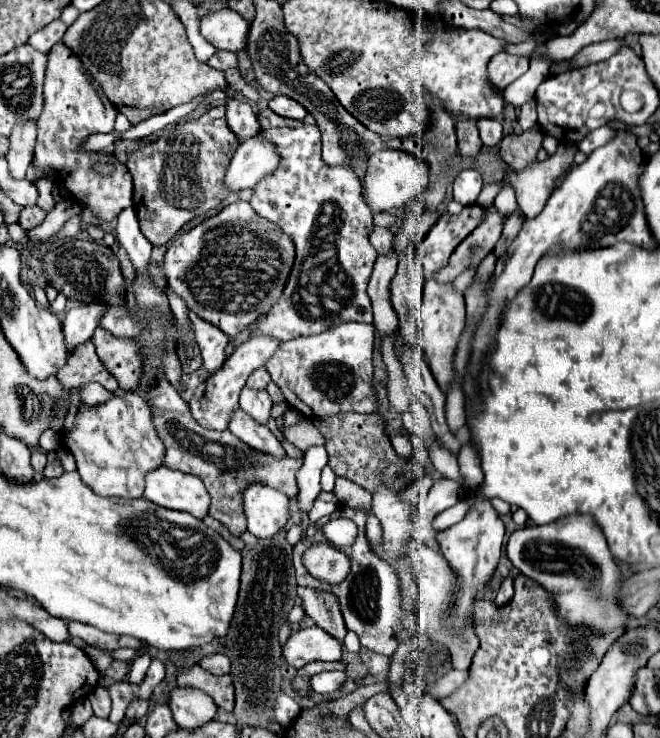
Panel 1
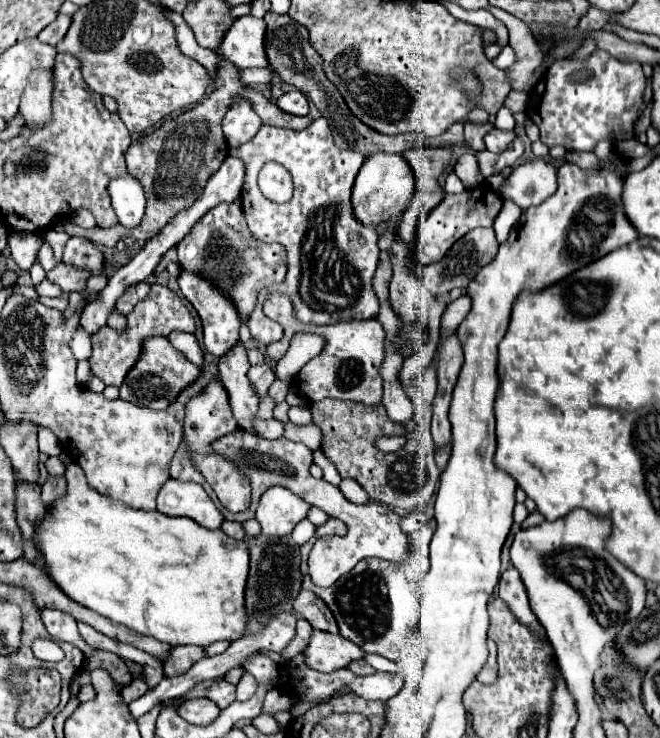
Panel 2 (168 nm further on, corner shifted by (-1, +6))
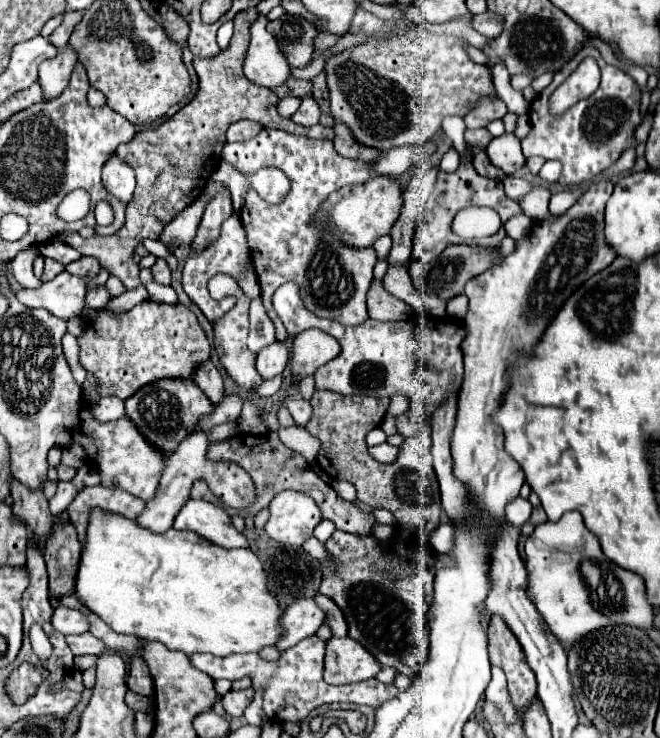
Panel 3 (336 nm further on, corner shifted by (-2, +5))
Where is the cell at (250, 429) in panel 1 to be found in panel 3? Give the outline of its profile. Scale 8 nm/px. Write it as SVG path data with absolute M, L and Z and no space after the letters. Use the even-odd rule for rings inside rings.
M236 288L236 296L238 296L238 304L234 306L234 310L230 310L230 314L226 314L226 318L222 318L222 322L218 322L218 326L214 326L214 346L216 346L216 352L220 356L220 362L222 362L224 370L236 382L236 386L244 392L252 392L252 390L258 390L258 386L262 384L262 378L260 378L260 374L256 372L256 366L254 366L256 356L246 346L250 298L244 292L240 292L240 288Z

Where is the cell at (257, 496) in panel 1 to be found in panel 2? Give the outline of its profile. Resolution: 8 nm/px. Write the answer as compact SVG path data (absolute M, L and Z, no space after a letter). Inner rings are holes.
M271 487L263 493L255 519L263 527L263 535L283 537L289 535L299 521L309 513L311 505L301 501L295 493L289 493L285 487Z

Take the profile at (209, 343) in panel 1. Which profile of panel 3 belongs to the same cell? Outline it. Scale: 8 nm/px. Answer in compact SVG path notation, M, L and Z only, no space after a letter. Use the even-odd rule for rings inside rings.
M232 214L220 230L220 238L216 242L212 242L210 246L206 246L202 252L198 254L190 254L190 258L186 260L184 268L182 268L182 288L184 292L190 296L190 300L204 312L204 316L208 318L208 322L218 322L224 314L228 314L234 304L236 304L236 296L226 296L222 300L214 300L208 292L208 282L212 276L216 274L228 274L234 280L238 280L246 270L248 270L248 260L250 260L250 250L248 250L248 242L246 242L246 234L242 230L240 218L238 214Z

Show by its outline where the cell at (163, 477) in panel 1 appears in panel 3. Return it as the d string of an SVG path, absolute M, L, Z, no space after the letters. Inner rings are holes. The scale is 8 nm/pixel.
M188 498L184 502L184 506L180 508L180 512L176 514L174 518L174 528L178 530L194 530L196 534L200 534L202 538L222 546L222 548L242 548L242 546L248 546L248 540L244 538L244 534L240 534L234 526L232 526L232 520L230 516L216 504L212 502L206 502L206 500L194 500L194 498Z

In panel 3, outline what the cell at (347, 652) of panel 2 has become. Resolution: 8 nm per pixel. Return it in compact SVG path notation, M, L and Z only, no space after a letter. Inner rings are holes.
M330 638L326 642L324 680L328 684L352 684L374 678L380 666L378 660L352 638Z

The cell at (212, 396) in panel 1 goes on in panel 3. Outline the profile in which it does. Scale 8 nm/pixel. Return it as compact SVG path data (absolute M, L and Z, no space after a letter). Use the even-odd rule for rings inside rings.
M206 430L190 432L178 444L174 454L166 462L166 472L162 474L158 494L154 500L150 500L150 504L146 504L146 510L136 518L138 524L142 524L154 532L166 532L172 526L174 514L178 514L180 504L186 502L186 498L190 498L190 488L192 488L194 480L204 480L208 484L208 488L212 490L212 494L218 496L222 500L222 504L226 504L230 508L242 510L242 508L250 508L256 502L256 486L254 486L254 480L250 478L250 474L246 474L246 470L236 462L212 460L208 456L208 444L210 444L210 432L206 432Z

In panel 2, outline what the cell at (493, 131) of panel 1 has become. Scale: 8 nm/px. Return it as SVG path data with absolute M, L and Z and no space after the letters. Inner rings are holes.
M491 129L487 135L485 135L485 145L487 145L487 151L491 153L503 153L505 149L509 149L515 141L515 131L499 131L499 129Z

